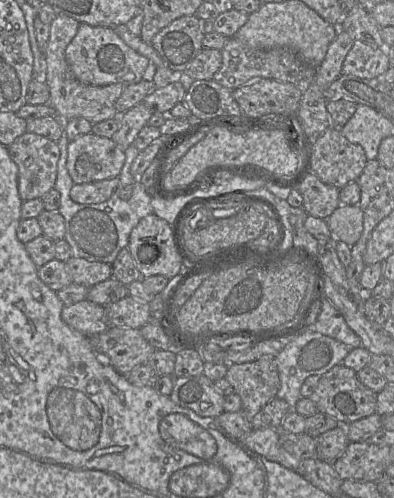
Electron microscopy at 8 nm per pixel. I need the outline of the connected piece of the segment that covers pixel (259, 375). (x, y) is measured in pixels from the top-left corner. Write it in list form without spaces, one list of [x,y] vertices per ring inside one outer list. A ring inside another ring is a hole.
[[[263,355],[255,361],[228,364],[225,378],[240,396],[241,410],[256,427],[259,412],[276,397],[280,386],[276,356]]]

